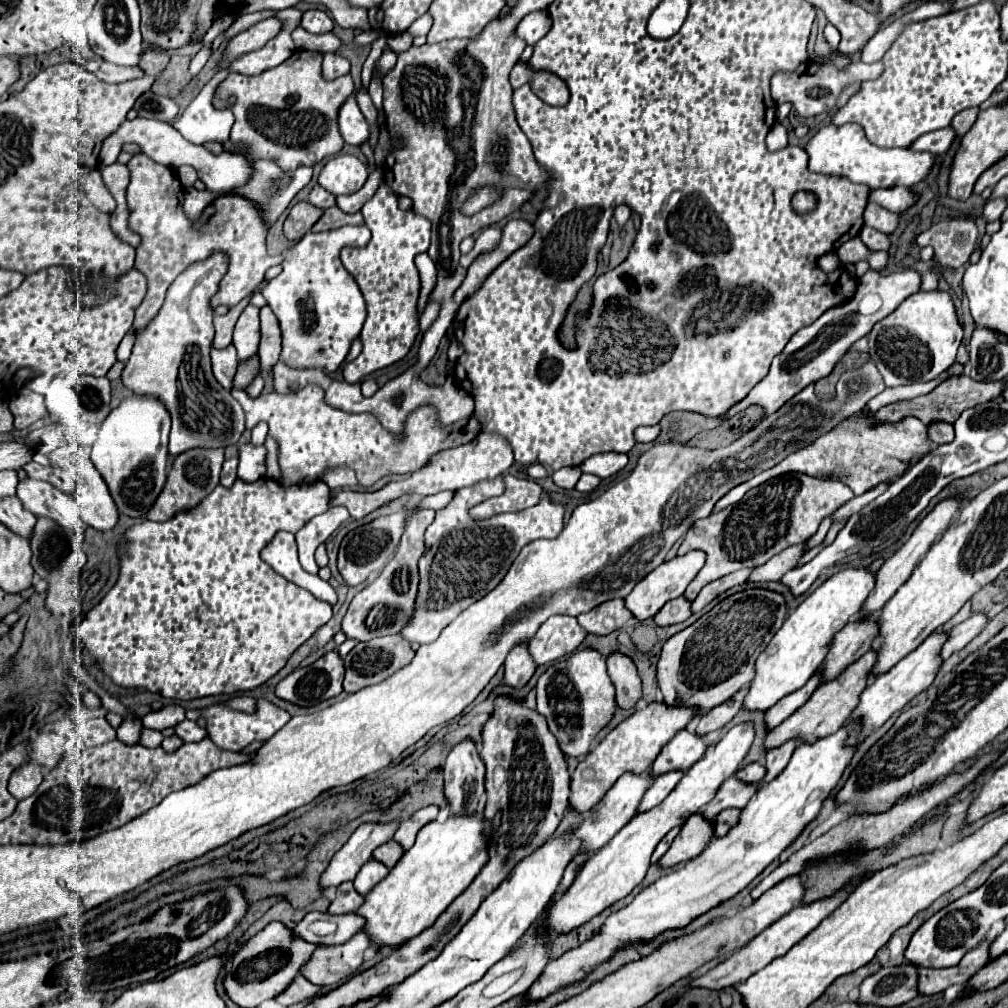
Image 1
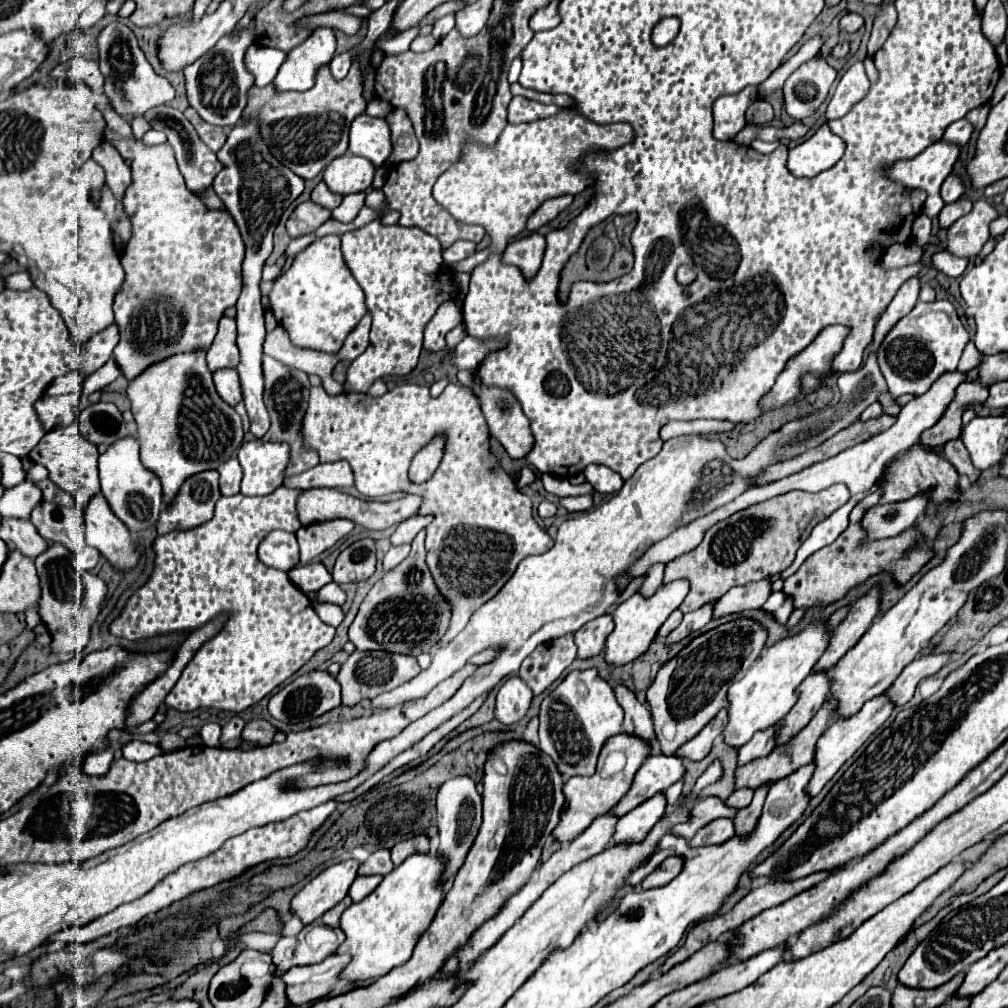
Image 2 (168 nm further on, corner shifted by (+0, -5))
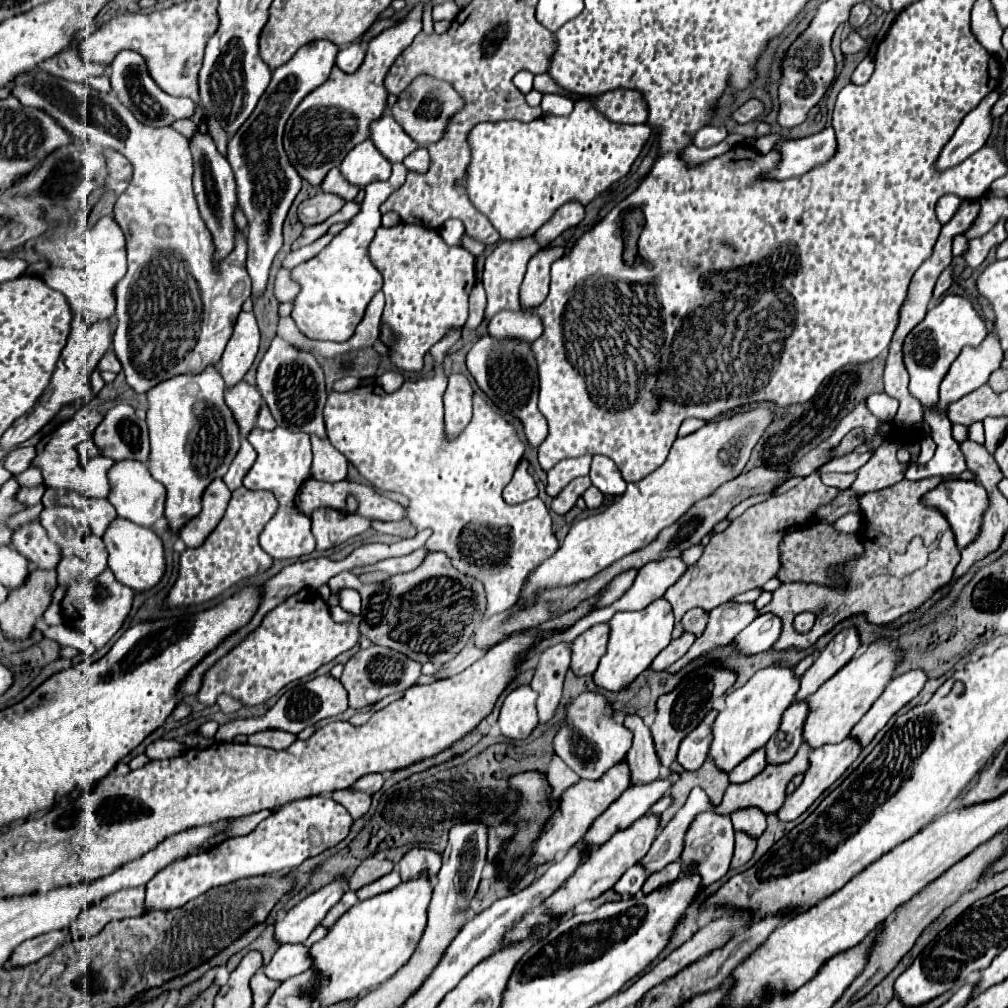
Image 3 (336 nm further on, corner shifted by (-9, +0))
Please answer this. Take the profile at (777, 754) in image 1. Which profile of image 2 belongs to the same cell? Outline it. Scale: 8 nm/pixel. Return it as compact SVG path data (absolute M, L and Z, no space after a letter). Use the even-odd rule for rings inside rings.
M763 785L755 791L755 797L751 801L749 807L745 809L739 809L737 815L733 817L733 823L735 823L735 833L739 835L747 835L751 833L751 829L755 829L757 825L757 817L761 817L761 809L763 809L763 803L765 803L765 795L769 791L769 785Z

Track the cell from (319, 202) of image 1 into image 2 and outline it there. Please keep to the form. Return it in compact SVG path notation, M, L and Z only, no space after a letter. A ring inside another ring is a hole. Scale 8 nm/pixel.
M319 181L317 187L315 187L313 193L311 193L311 201L313 201L313 203L319 203L319 205L323 205L323 207L327 207L327 209L335 209L335 207L339 207L339 203L343 201L343 195L333 193L323 181Z

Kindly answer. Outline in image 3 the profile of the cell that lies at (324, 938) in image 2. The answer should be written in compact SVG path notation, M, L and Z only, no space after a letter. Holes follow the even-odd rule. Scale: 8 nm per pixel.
M318 926L306 942L300 944L282 944L278 948L278 952L274 954L274 958L270 960L270 964L264 968L264 974L272 980L284 982L296 974L302 974L304 970L308 970L312 966L312 956L310 956L310 948L314 942L322 940L328 934L328 928Z

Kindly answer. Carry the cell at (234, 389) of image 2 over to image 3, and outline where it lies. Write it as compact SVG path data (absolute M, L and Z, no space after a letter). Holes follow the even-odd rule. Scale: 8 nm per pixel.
M240 380L236 388L226 388L226 404L234 412L234 418L240 426L242 436L246 436L258 416L258 410L262 406L262 396L256 386L248 384L246 380Z

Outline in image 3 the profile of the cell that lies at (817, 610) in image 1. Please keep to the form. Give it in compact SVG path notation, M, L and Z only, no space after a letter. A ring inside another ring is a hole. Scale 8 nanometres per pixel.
M778 662L758 670L742 688L732 690L726 696L726 708L718 714L712 726L714 740L710 746L710 758L716 762L716 766L730 772L748 754L752 754L756 748L762 748L776 728L780 728L784 710L796 700L798 688L800 676L794 674L794 668Z

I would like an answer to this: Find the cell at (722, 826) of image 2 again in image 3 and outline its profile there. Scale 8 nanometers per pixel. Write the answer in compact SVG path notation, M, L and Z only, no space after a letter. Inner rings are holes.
M716 812L698 814L696 820L692 822L688 834L686 834L682 860L686 864L690 864L690 862L698 864L698 874L702 876L702 884L704 886L720 880L728 872L728 866L730 866L730 860L732 860L732 852L734 852L734 828L732 828L730 816L720 816Z

